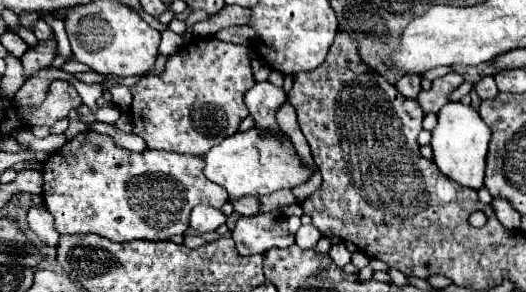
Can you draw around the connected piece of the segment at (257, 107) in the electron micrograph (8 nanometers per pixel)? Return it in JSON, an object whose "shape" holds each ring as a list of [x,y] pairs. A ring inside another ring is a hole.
{"shape":[[[270,81],[256,83],[250,91],[246,91],[244,101],[256,121],[256,127],[264,131],[280,131],[276,123],[276,111],[286,101],[286,93],[282,87],[276,87]]]}

